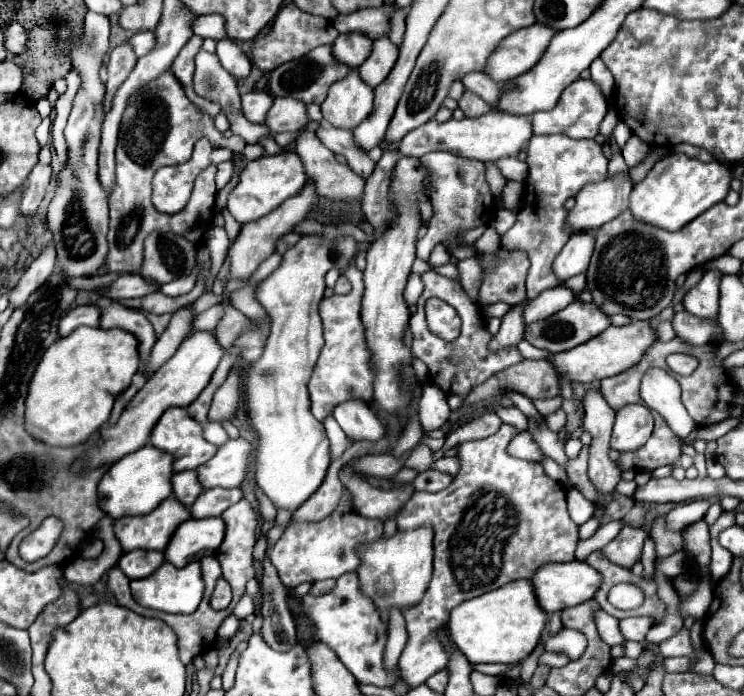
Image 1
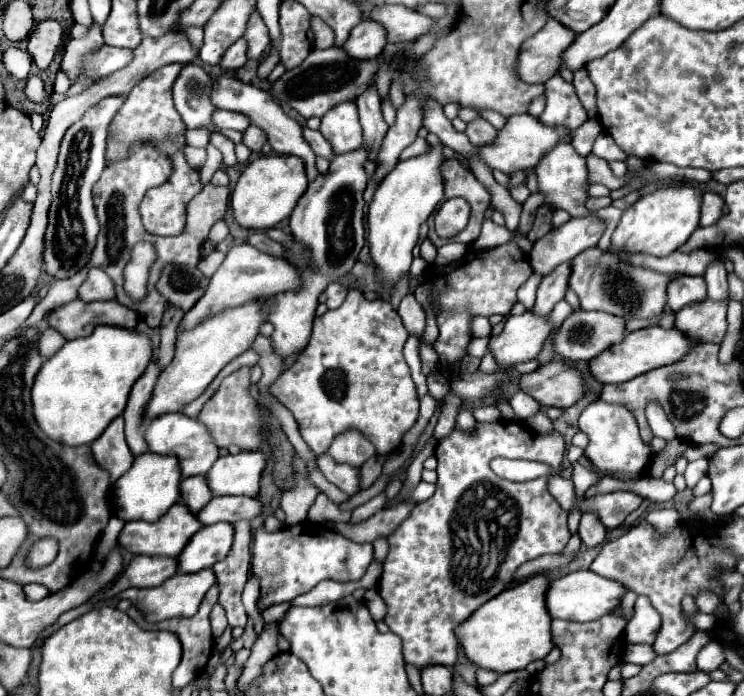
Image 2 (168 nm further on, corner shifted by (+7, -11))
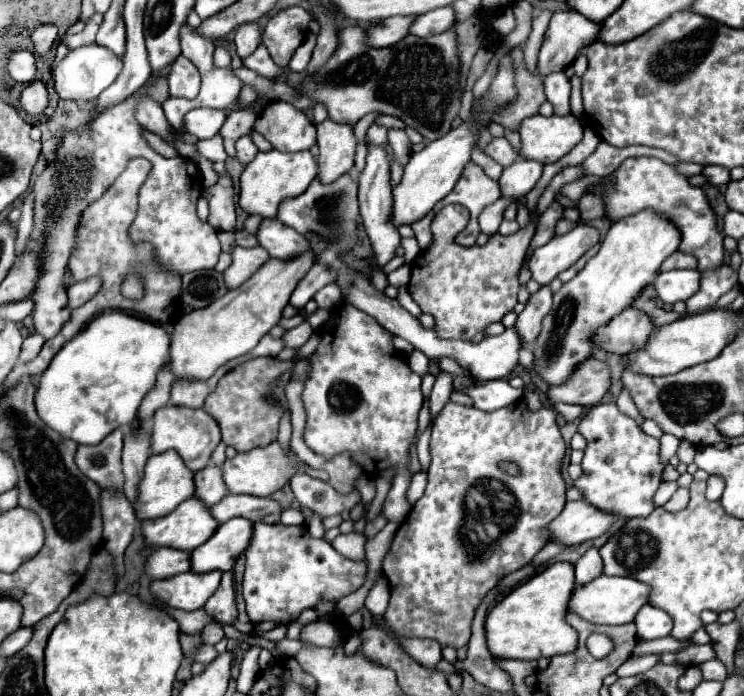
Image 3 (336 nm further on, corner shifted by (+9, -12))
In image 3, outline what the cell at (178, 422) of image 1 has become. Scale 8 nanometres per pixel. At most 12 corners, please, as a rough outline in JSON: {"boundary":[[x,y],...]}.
{"boundary":[[164,406],[154,414],[152,452],[176,450],[202,470],[220,444],[204,408]]}

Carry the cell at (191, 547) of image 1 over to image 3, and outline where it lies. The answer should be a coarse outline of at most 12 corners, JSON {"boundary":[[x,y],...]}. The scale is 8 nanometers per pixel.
{"boundary":[[234,518],[192,552],[194,572],[232,570],[252,522]]}

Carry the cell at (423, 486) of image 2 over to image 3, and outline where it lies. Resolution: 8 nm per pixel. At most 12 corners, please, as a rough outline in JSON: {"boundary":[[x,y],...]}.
{"boundary":[[354,306],[320,330],[306,446],[394,468],[402,524],[420,376]]}

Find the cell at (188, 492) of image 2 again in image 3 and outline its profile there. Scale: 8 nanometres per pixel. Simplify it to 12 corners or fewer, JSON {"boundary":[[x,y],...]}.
{"boundary":[[218,466],[198,470],[196,496],[206,506],[218,504],[228,488]]}

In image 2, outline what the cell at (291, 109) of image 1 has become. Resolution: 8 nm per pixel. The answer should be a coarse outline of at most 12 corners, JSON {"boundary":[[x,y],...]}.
{"boundary":[[248,127],[244,131],[244,145],[258,153],[268,135],[260,127]]}

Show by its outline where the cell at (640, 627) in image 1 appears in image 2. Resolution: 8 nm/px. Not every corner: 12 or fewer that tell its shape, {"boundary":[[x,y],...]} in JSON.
{"boundary":[[646,595],[634,605],[624,641],[652,645],[660,615]]}

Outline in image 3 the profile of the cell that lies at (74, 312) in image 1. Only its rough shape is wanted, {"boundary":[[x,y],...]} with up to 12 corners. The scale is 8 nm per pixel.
{"boundary":[[36,332],[24,340],[20,362],[38,356],[44,338]]}

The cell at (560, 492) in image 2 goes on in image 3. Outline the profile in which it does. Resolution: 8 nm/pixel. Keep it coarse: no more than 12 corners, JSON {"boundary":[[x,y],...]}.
{"boundary":[[584,500],[566,502],[548,524],[564,546],[602,536],[616,516]]}

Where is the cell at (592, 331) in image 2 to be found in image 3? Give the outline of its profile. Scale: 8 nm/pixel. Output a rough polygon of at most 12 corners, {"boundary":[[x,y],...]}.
{"boundary":[[626,308],[600,328],[598,348],[626,356],[644,348],[656,324]]}

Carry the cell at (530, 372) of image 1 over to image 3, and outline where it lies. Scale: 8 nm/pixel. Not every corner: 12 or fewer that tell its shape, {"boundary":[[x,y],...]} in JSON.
{"boundary":[[590,358],[552,402],[596,406],[610,390],[610,368]]}

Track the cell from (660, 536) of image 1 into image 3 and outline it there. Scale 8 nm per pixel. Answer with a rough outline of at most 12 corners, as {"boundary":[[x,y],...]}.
{"boundary":[[616,404],[580,420],[574,480],[602,512],[648,516],[660,442]]}

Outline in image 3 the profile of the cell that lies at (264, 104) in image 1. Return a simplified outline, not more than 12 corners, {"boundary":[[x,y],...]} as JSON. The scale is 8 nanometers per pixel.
{"boundary":[[196,108],[184,116],[184,132],[198,140],[216,136],[222,110]]}

